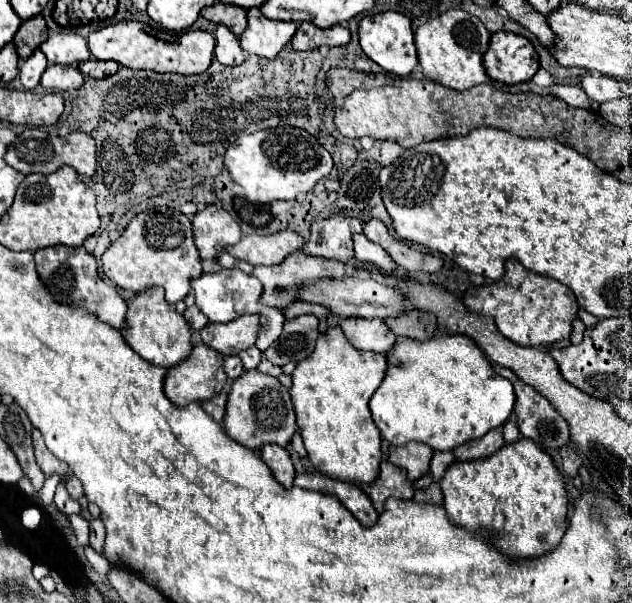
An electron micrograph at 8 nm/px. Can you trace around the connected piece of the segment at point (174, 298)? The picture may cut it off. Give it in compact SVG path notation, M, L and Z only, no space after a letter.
M170 208L140 212L124 234L102 254L102 272L116 288L140 294L148 288L162 286L166 290L166 302L176 304L184 300L190 290L190 278L202 274L202 260L194 248L190 220Z

